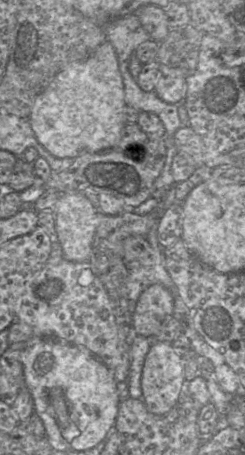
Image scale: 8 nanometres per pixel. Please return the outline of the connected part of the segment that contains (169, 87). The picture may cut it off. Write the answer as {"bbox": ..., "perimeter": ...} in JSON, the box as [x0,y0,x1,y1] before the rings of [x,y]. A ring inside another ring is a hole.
{"bbox":[154,65,187,104],"perimeter":[[[159,65],[154,92],[169,104],[183,103],[187,91],[186,76],[178,67]]]}

